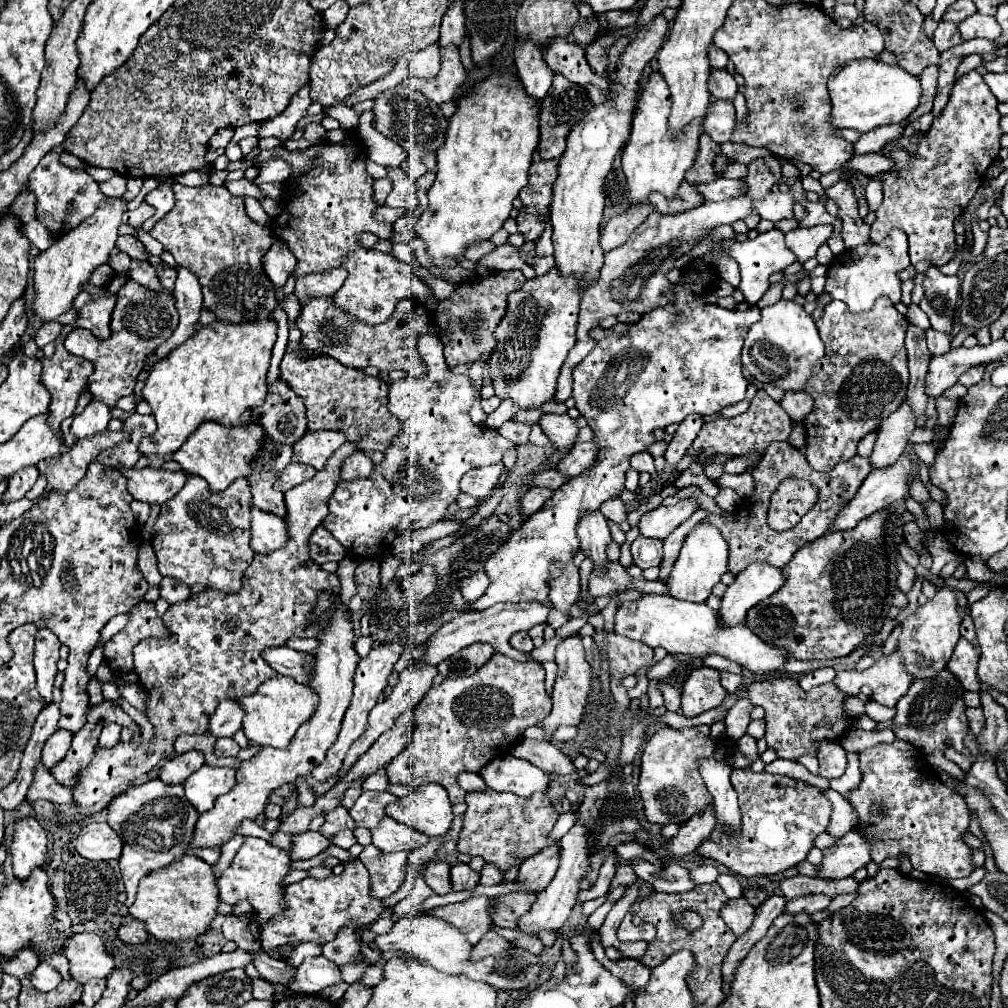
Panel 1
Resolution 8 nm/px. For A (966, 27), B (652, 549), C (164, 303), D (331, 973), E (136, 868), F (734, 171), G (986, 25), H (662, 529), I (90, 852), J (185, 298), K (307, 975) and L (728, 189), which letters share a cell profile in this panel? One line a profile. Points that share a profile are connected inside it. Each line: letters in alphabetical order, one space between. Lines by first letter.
A G
B
C
D K
E
F
H
I
J
L

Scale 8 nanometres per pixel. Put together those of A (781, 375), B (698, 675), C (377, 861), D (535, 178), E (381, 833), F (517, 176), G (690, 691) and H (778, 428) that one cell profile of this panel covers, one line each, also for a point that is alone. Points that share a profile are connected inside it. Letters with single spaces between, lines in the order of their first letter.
A
B G
C
D
E
F
H

